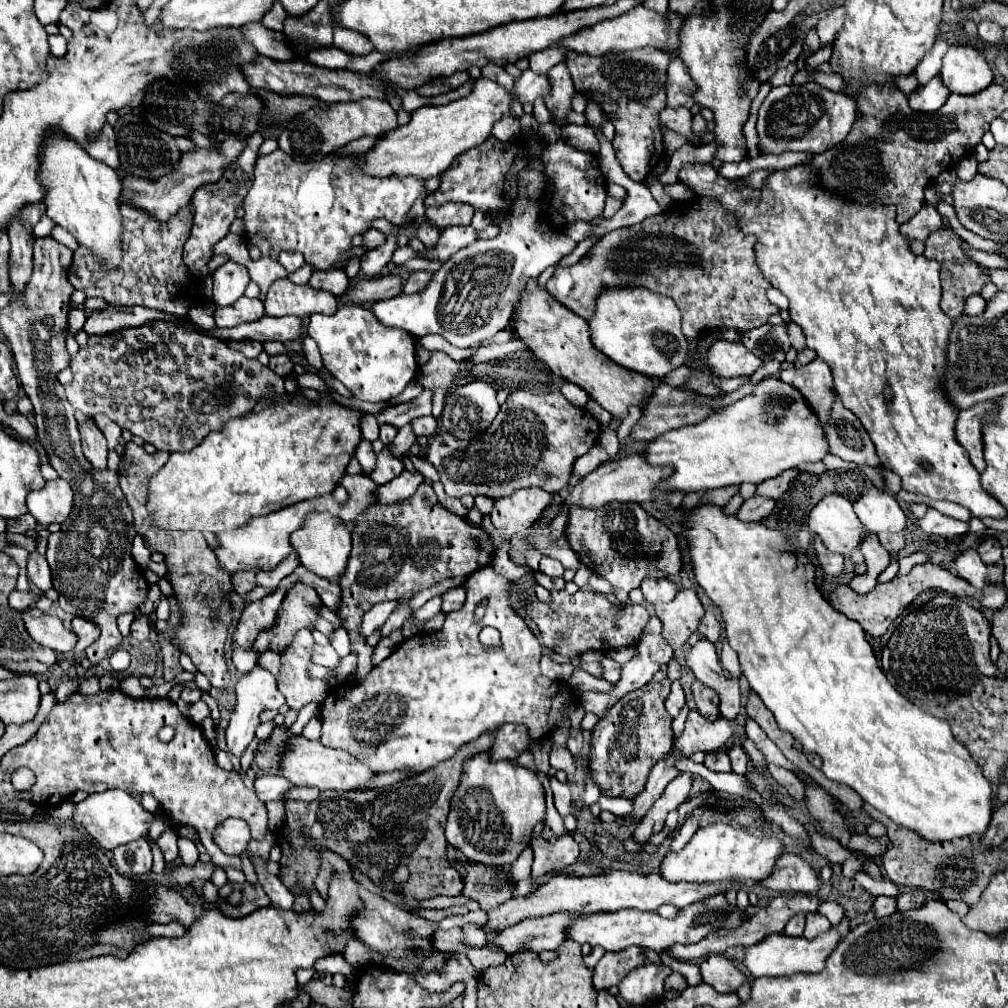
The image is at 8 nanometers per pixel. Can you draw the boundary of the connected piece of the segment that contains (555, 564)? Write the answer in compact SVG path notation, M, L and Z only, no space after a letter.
M547 556L541 558L539 562L539 570L543 572L543 574L547 574L547 576L553 578L563 576L563 572L565 572L565 568L563 568L563 564L561 564L559 560Z

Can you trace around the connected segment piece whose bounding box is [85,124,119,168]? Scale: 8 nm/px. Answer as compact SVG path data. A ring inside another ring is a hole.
M105 124L101 128L101 132L97 134L97 138L89 140L87 148L85 148L93 158L101 160L103 164L111 166L111 168L119 168L119 154L117 154L117 142L115 142L115 132L109 124Z

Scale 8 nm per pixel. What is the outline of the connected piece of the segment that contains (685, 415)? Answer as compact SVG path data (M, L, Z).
M657 384L649 402L643 408L643 416L631 428L631 440L655 440L659 434L665 434L667 430L697 424L715 412L711 408L693 404L691 400L695 396L699 394L681 388L671 388L669 384Z

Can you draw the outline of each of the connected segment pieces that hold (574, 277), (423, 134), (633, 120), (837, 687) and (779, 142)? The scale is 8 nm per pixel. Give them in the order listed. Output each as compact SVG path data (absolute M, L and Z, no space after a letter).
M695 198L691 202L679 202L663 210L661 214L647 218L641 224L629 228L617 228L605 234L587 254L571 268L555 268L555 274L547 282L547 290L553 298L557 298L563 306L573 310L577 316L591 320L593 318L593 302L597 298L599 288L615 288L615 286L643 286L655 294L663 294L675 300L681 310L681 332L687 338L699 338L705 332L733 328L739 332L747 332L751 328L763 326L771 314L777 314L777 306L773 306L765 292L771 286L763 274L757 270L755 254L753 254L755 238L741 234L735 218L715 200L711 198Z
M479 78L467 98L459 98L443 106L423 106L411 114L409 124L385 132L385 136L365 154L363 172L373 178L413 176L427 180L439 176L451 166L455 156L485 142L493 130L493 124L501 118L501 114L509 112L509 106L511 94L505 88L493 80Z
M641 48L641 50L609 50L601 56L589 54L567 54L567 68L573 76L575 90L581 92L587 100L597 102L605 116L615 126L613 148L615 156L621 162L623 172L635 180L643 182L653 168L657 166L663 154L663 132L659 126L659 112L665 104L665 82L667 82L667 66L671 62L669 54L657 48Z
M701 504L701 506L695 506L693 510L685 512L683 518L685 518L683 534L689 542L689 560L691 560L691 566L693 566L695 580L705 590L705 594L711 598L711 602L721 610L721 618L725 622L725 638L727 638L729 646L739 656L739 666L741 666L743 676L747 678L749 686L759 694L763 704L771 710L777 724L783 730L791 732L793 738L803 746L805 752L815 752L815 754L821 756L823 774L829 780L835 780L839 784L845 784L845 786L853 788L867 804L877 808L881 814L889 816L893 822L897 822L897 824L901 824L909 830L915 830L923 838L943 842L943 840L953 840L953 838L971 836L971 834L985 834L985 830L989 826L989 820L991 820L991 814L993 814L995 794L993 794L989 782L985 780L985 776L981 774L981 768L977 768L977 762L971 760L965 746L961 746L953 738L951 728L945 720L933 718L929 712L923 712L921 708L913 706L909 700L905 700L901 694L897 694L897 690L893 690L893 686L885 678L883 670L877 666L877 658L875 658L875 654L871 650L871 644L867 642L865 632L861 630L861 626L857 622L845 618L841 612L837 612L827 602L827 598L821 594L821 590L815 582L817 580L815 562L799 548L791 550L791 548L779 546L779 532L777 530L771 530L761 522L741 522L737 516L727 516L721 506Z
M815 82L807 84L789 84L777 86L769 92L765 102L759 108L757 132L761 154L781 154L787 150L793 152L825 152L829 146L843 142L851 126L859 118L857 100L843 92L827 90Z

